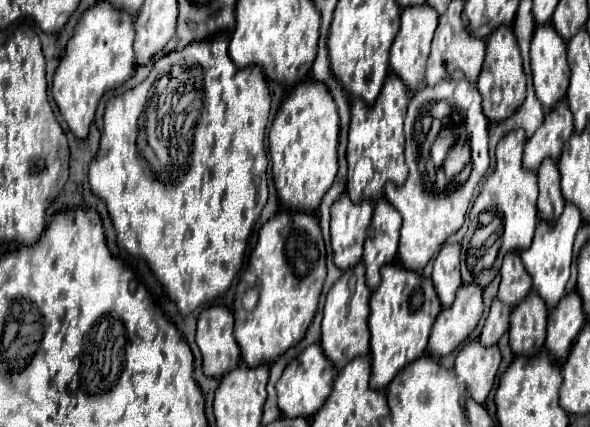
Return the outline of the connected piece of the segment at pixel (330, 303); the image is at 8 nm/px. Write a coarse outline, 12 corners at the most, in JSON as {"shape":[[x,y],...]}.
{"shape":[[364,262],[326,296],[320,346],[338,370],[368,354]]}

